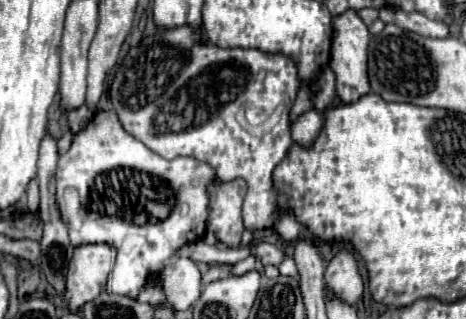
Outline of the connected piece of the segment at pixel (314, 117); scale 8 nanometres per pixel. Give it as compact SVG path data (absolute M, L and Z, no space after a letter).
M310 110L304 112L292 126L292 140L304 148L312 146L314 140L318 138L320 130L324 124L324 112L320 110Z

